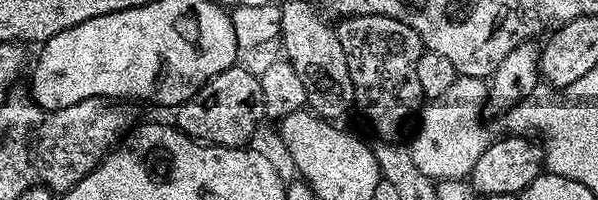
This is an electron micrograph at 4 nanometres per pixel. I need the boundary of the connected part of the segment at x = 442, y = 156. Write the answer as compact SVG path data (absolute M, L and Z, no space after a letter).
M458 76L445 94L430 100L420 110L421 126L418 127L413 145L409 149L411 159L415 159L415 167L419 167L423 175L437 181L468 178L479 155L487 151L491 140L488 127L481 122L481 108L486 108L486 105L487 85L479 77Z

